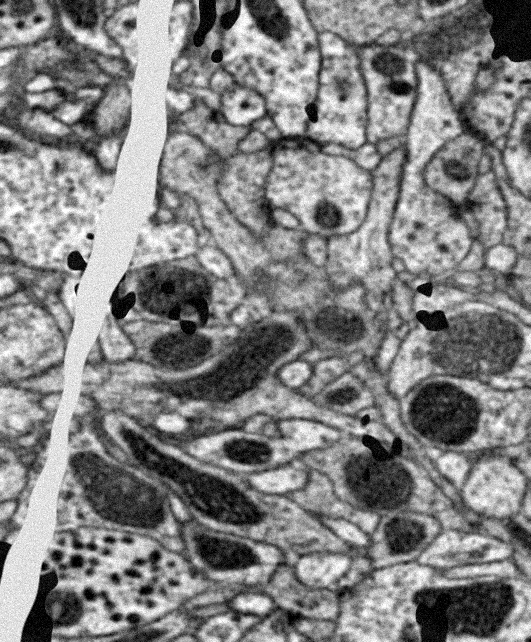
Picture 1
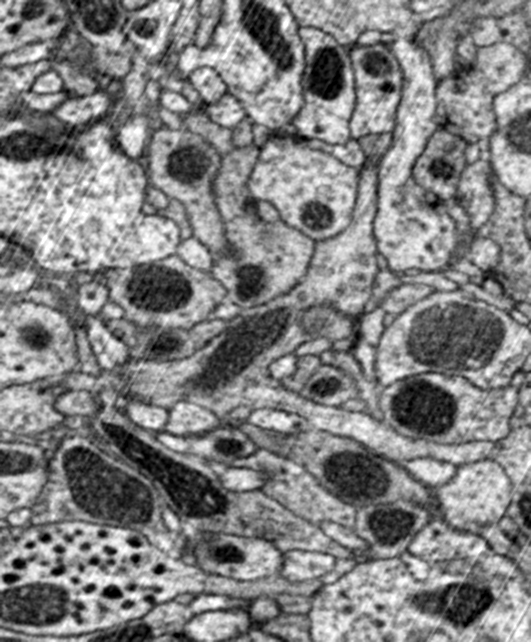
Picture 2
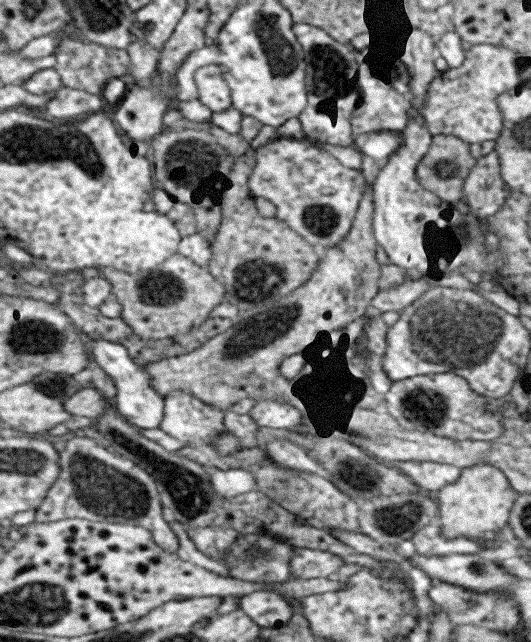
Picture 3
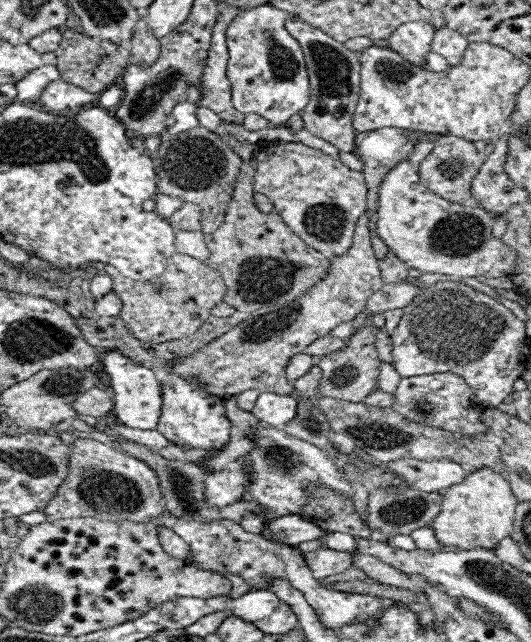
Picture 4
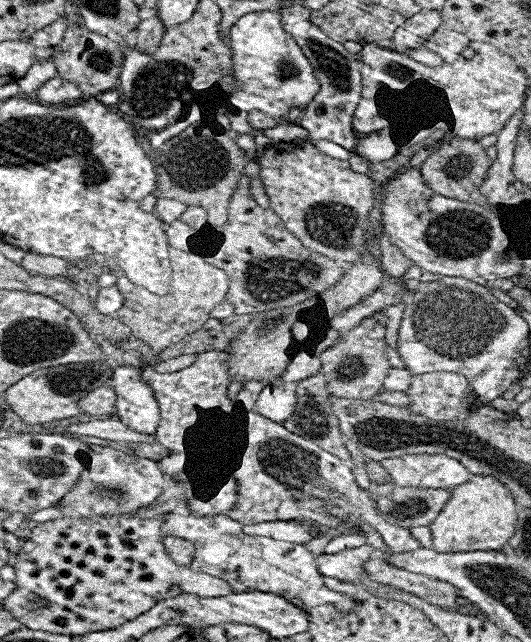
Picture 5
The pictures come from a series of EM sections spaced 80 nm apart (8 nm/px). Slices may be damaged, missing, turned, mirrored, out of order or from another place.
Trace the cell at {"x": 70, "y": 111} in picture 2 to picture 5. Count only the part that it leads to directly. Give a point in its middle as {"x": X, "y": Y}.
{"x": 55, "y": 91}

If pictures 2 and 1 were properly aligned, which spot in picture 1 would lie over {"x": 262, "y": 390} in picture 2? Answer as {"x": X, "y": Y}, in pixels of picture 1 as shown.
{"x": 285, "y": 395}

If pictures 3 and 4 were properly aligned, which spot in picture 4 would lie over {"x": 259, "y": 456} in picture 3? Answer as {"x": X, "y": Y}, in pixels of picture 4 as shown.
{"x": 259, "y": 456}

